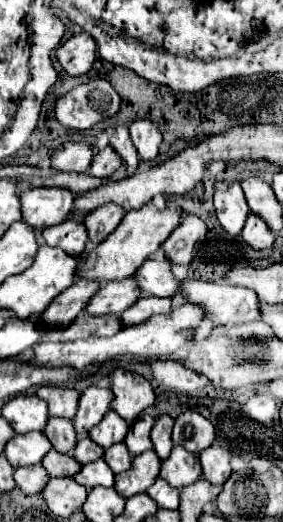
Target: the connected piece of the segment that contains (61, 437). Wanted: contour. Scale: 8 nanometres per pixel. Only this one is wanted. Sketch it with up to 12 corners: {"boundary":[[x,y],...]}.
{"boundary":[[49,418],[45,434],[69,454],[77,444],[71,420]]}

